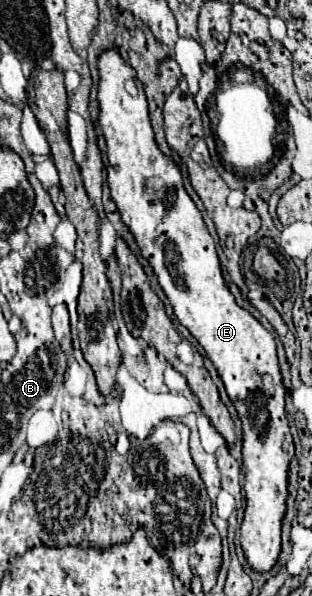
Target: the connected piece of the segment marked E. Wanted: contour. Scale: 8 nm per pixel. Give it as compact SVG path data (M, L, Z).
M117 49L105 51L99 55L99 93L97 101L101 107L99 125L103 129L103 135L107 139L107 173L109 173L109 189L111 197L119 209L121 221L129 227L133 233L141 255L149 261L153 267L153 273L157 275L157 281L161 289L165 291L173 313L177 321L189 329L189 333L199 341L199 345L205 349L205 355L215 365L225 391L231 399L231 403L237 409L237 415L243 423L243 467L245 481L243 489L247 507L245 507L243 523L241 523L241 547L245 553L245 559L249 567L257 573L267 573L281 553L281 519L287 509L287 485L289 485L289 463L295 455L293 437L287 423L285 413L285 387L281 381L277 351L275 351L275 339L273 335L243 307L235 303L235 297L227 289L221 265L217 259L213 237L207 231L207 225L203 223L203 217L191 197L187 195L181 179L181 171L159 151L153 129L149 123L149 111L145 93L141 89L141 83L135 78L131 65L119 55Z

